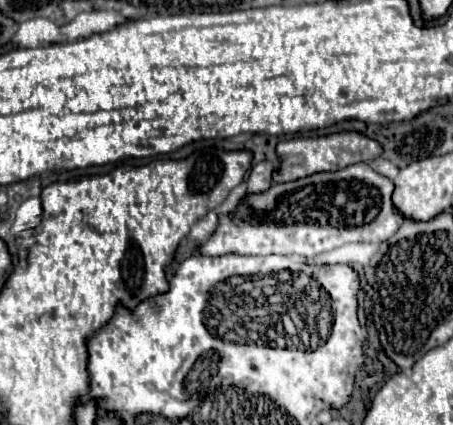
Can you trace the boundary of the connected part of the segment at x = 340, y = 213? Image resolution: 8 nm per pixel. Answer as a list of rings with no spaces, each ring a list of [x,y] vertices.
[[[369,163],[349,165],[345,169],[333,173],[315,173],[303,179],[295,179],[289,183],[275,183],[263,193],[245,193],[237,205],[237,209],[229,215],[219,217],[217,229],[209,235],[205,243],[199,245],[201,255],[289,255],[301,253],[313,257],[323,251],[331,251],[345,243],[379,243],[393,237],[405,217],[395,209],[391,201],[395,185],[391,179],[377,173]]]

